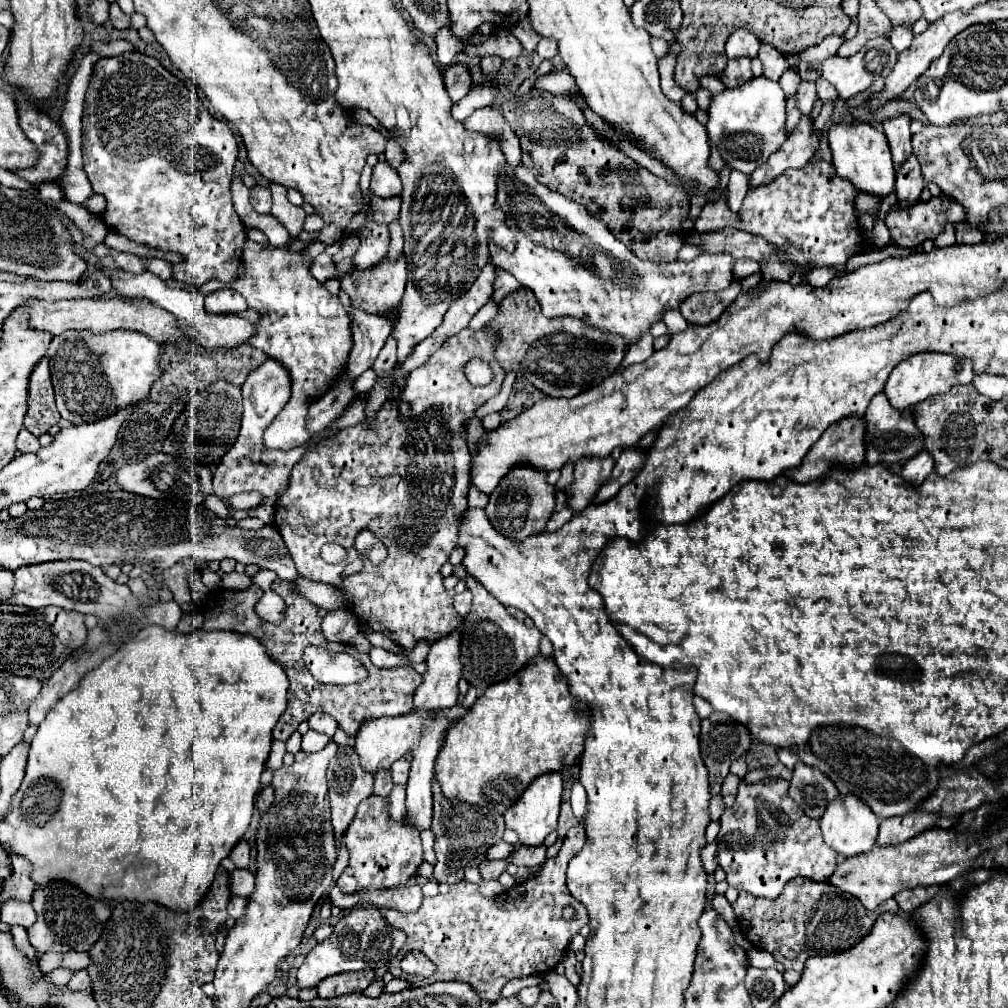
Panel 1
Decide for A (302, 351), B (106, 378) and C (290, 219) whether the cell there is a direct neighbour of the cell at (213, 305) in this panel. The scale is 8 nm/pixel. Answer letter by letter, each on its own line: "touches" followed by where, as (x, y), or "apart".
A: touches (231, 287)
B: apart
C: apart

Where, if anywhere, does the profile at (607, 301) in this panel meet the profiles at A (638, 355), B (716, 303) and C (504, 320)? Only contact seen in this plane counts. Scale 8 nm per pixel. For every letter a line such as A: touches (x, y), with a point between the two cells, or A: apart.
A: touches (638, 337)
B: touches (704, 291)
C: touches (588, 323)

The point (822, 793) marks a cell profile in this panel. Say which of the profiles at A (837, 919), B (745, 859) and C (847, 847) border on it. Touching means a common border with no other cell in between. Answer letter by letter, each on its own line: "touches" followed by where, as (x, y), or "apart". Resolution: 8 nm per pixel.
A: apart
B: touches (798, 805)
C: touches (826, 805)

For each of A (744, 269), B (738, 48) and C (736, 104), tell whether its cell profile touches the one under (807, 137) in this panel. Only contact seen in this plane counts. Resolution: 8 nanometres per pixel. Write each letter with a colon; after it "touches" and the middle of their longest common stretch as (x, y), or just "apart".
A: apart
B: apart
C: touches (771, 155)

